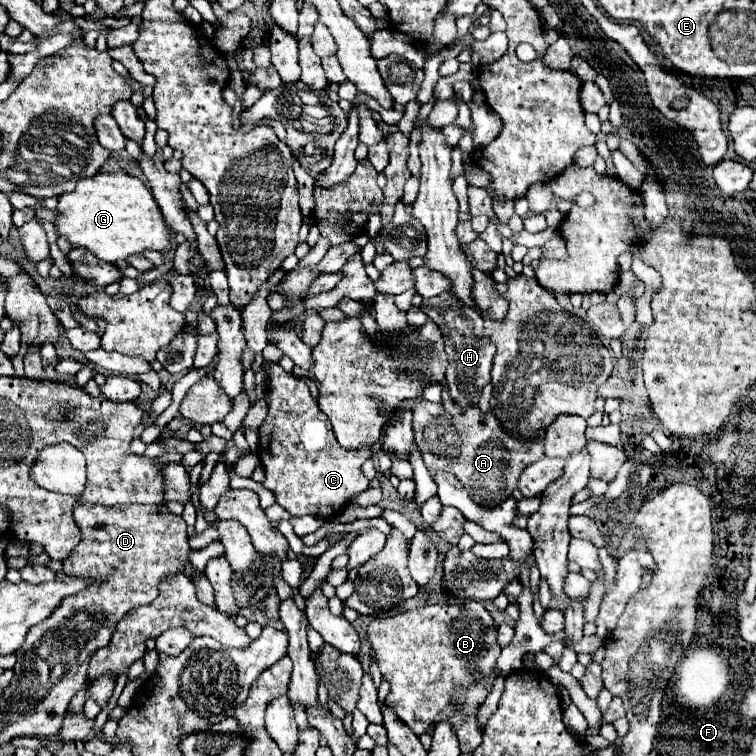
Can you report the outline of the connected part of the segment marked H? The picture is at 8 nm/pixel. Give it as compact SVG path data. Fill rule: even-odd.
M449 292L435 296L429 302L431 308L427 308L427 316L441 328L441 334L445 338L445 350L449 354L449 366L445 374L449 394L459 408L477 406L481 390L491 382L491 362L495 356L495 348L483 336L481 314L475 308L467 308L465 304L461 304Z

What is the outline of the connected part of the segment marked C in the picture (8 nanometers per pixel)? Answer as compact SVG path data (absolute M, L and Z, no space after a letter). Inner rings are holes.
M263 362L261 370L267 374L267 402L269 412L259 426L259 460L265 470L263 486L275 494L275 502L293 516L337 516L347 500L367 490L369 480L361 472L361 464L371 458L371 448L357 450L341 448L329 428L329 420L317 408L305 382L287 374L279 364Z

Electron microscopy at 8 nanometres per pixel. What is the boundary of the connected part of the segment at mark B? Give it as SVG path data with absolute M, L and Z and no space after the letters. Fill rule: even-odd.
M473 600L423 606L391 618L373 620L367 628L367 636L377 652L381 674L391 684L385 704L393 708L417 736L427 732L433 720L451 720L461 752L473 752L481 744L481 730L475 724L475 716L463 720L461 708L465 690L477 676L493 682L491 674L495 670L495 660L501 654L501 648L495 642L497 626L485 606ZM453 696L459 700L457 704L449 704L449 698Z

